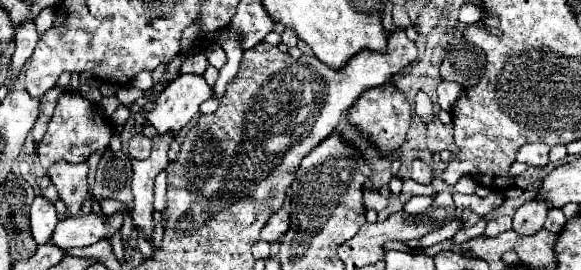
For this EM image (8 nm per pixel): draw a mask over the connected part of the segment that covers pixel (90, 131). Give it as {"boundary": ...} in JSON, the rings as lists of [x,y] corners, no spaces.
{"boundary":[[[64,91],[60,95],[60,101],[56,103],[48,131],[36,151],[38,151],[40,163],[44,169],[48,169],[52,163],[56,163],[60,159],[64,159],[68,163],[84,163],[94,151],[106,149],[110,143],[110,137],[112,137],[112,129],[110,129],[108,121],[100,117],[98,107],[92,105],[90,101],[86,101],[80,93]]]}

